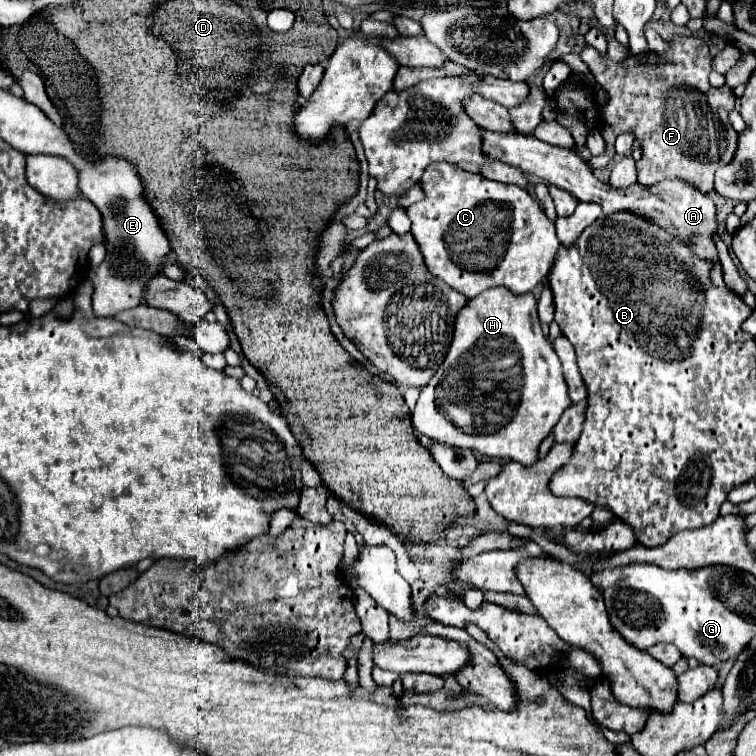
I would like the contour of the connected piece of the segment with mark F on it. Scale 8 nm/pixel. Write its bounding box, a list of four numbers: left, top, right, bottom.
[580,35,738,193]

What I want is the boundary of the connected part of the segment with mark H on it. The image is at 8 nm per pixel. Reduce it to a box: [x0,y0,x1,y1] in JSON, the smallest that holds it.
[412,289,572,467]

